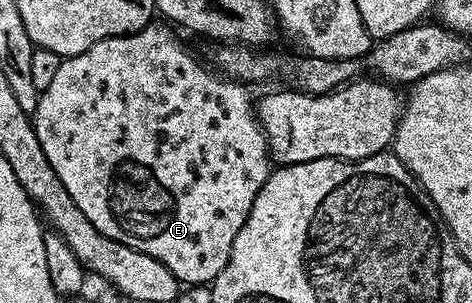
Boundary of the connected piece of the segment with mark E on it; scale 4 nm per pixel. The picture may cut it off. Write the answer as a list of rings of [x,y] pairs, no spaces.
[[[150,23],[149,27],[130,36],[108,36],[103,42],[95,42],[95,46],[83,50],[83,54],[62,59],[51,86],[40,93],[38,108],[31,119],[39,146],[43,146],[47,162],[51,162],[51,170],[59,174],[59,182],[67,186],[67,194],[71,194],[75,206],[87,214],[95,230],[107,234],[107,238],[115,238],[115,242],[123,242],[143,254],[151,254],[151,258],[159,258],[159,262],[163,262],[163,266],[167,266],[167,270],[171,270],[171,274],[175,274],[182,285],[209,284],[227,266],[231,258],[231,246],[243,222],[247,222],[259,190],[267,182],[271,171],[269,146],[266,144],[266,133],[255,115],[254,101],[249,101],[250,89],[236,80],[226,78],[208,63],[200,64],[181,45],[180,38],[176,36],[178,33],[172,27],[157,23]]]

